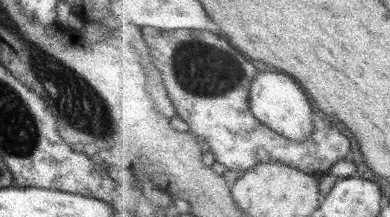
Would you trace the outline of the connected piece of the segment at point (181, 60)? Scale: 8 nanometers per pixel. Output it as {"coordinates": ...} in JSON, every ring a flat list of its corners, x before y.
{"coordinates":[[149,26,143,28,143,33,177,106,177,116,191,124,189,132,209,143,217,161,229,170,246,173,262,163,281,162,320,178,353,153,353,139,329,123,329,117,318,120,315,134,303,142,291,140,261,122,251,105,251,91,258,79,259,67,237,46,233,47,229,39,217,35,219,31,165,31]]}

